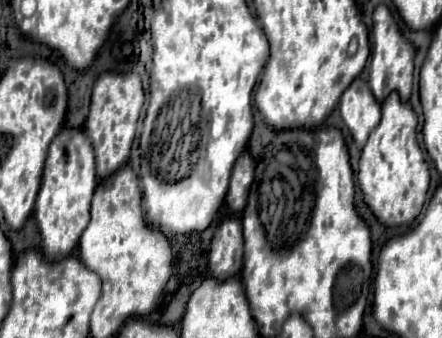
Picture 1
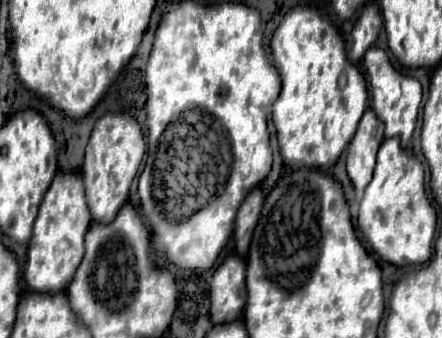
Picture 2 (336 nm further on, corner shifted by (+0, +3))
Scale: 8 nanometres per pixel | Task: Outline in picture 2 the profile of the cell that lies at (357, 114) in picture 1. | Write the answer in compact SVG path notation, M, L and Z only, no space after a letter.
M368 108L358 124L356 134L352 136L346 148L346 170L358 194L368 186L372 178L376 152L382 140L384 140L384 126L380 118L374 114L374 110Z

